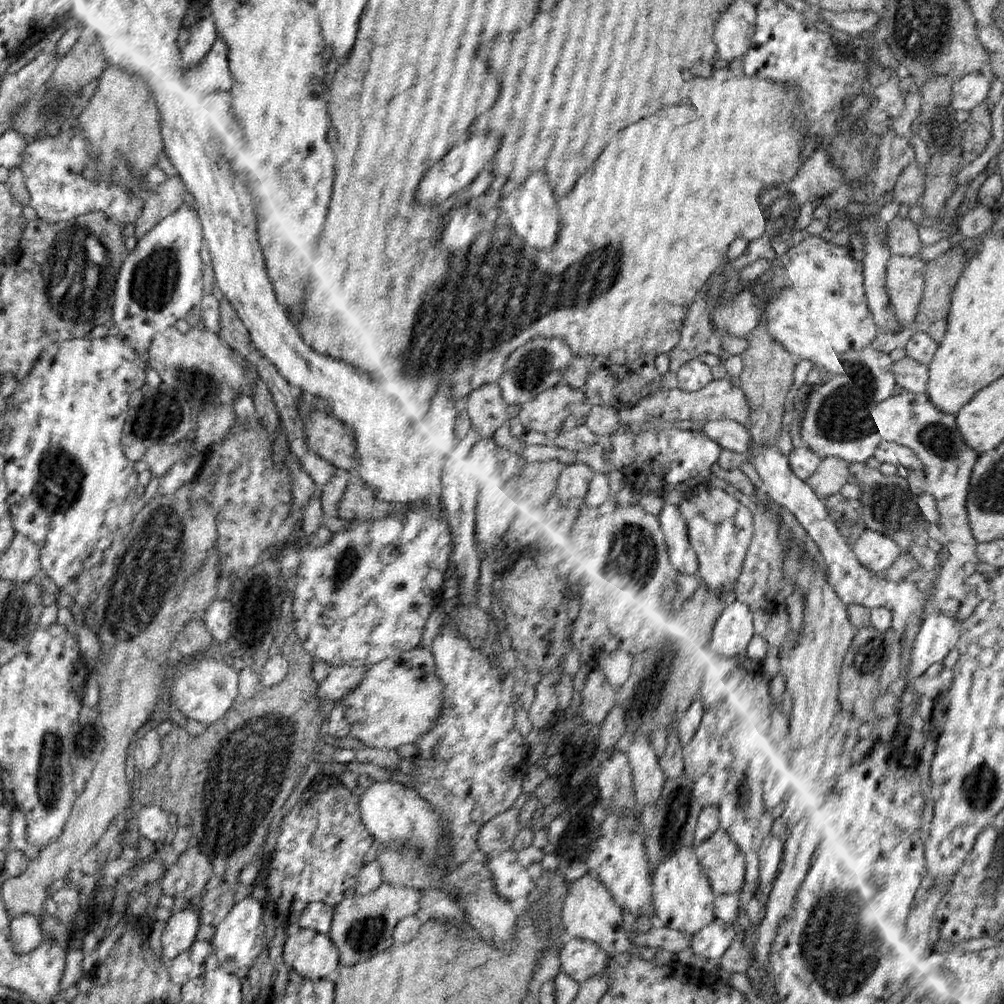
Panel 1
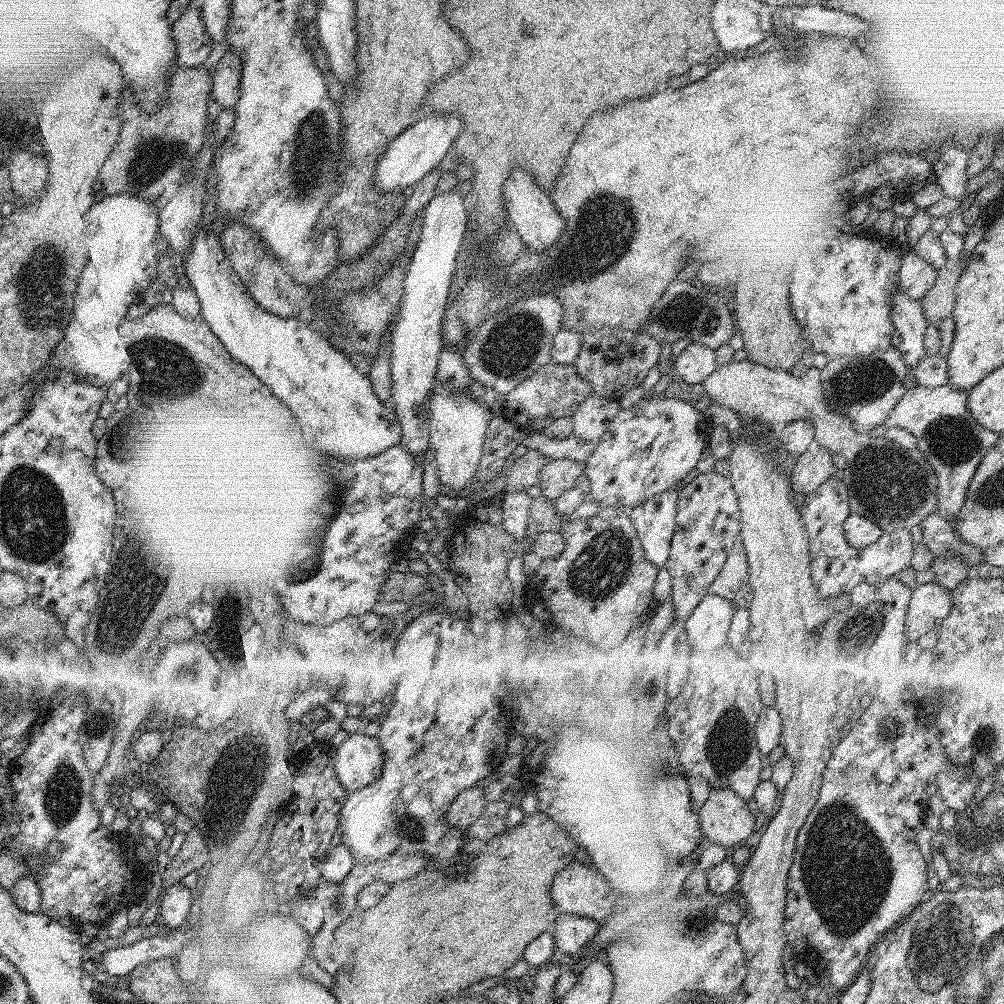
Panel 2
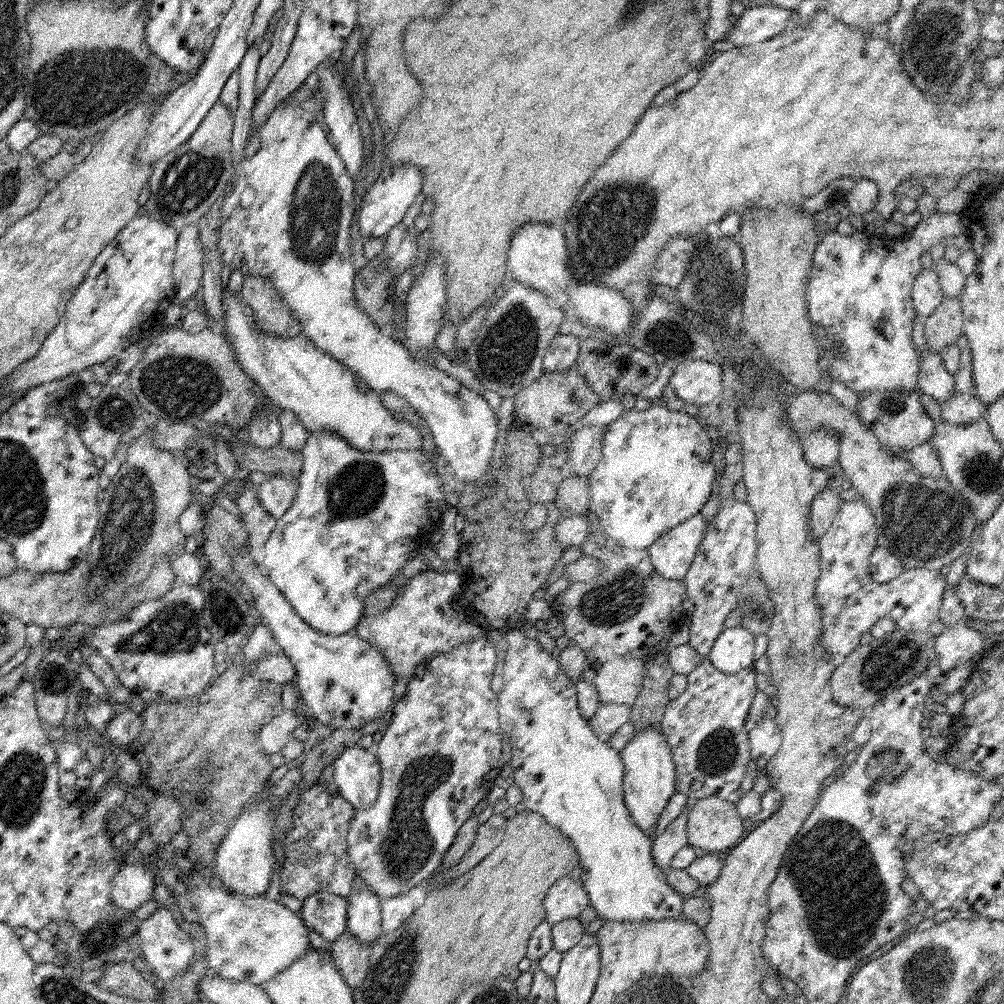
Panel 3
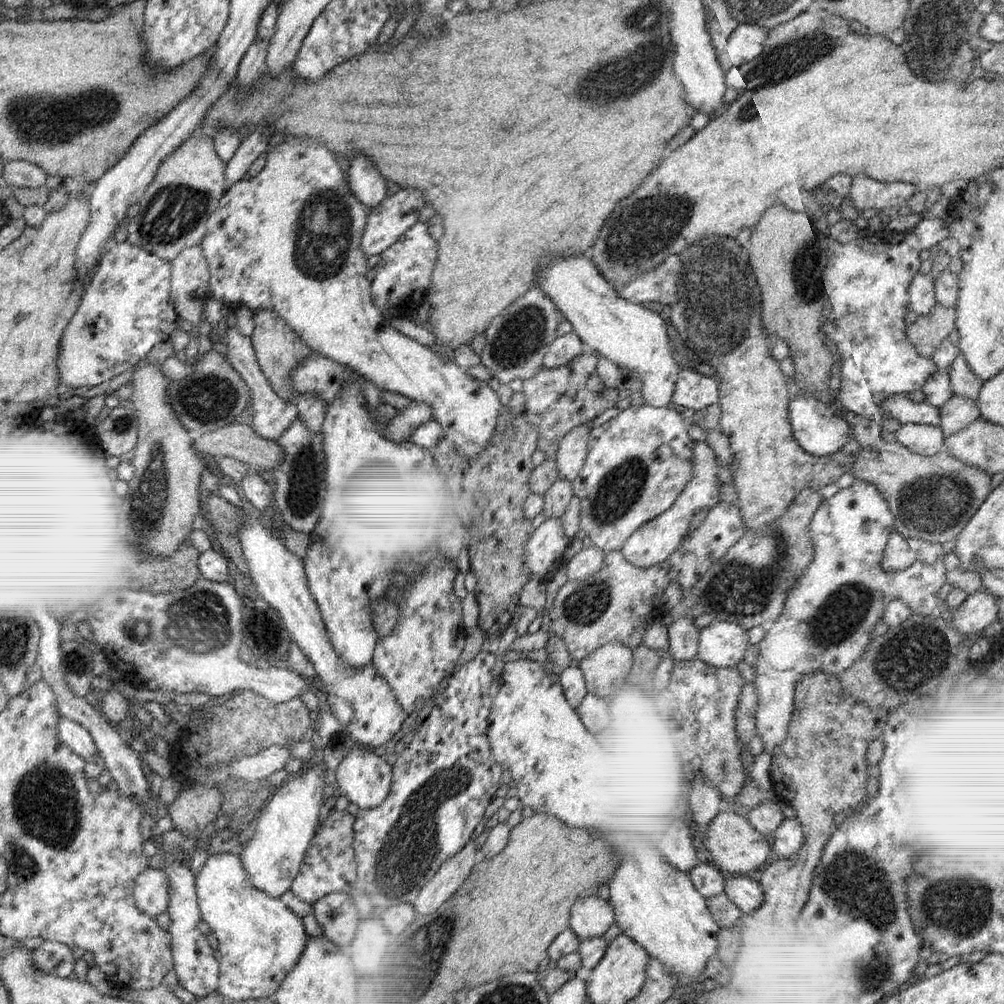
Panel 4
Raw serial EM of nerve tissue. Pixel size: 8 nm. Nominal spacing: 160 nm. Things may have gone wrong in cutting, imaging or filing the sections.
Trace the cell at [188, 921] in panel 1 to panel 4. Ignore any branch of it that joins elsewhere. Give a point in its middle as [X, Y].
[150, 891]

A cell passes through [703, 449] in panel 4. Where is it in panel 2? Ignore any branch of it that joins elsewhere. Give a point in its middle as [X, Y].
[654, 519]

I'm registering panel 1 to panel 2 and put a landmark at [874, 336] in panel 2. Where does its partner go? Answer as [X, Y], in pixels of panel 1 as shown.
[858, 345]

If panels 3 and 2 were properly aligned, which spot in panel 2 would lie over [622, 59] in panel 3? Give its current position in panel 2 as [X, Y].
[631, 49]

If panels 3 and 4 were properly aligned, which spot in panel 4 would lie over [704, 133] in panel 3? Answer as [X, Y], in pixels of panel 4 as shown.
[725, 166]

